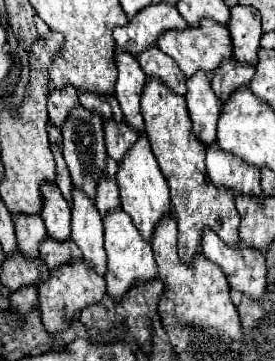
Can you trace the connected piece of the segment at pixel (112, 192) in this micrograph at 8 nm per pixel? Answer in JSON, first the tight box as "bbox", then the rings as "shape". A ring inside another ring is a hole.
{"bbox":[95,157,121,215],"shape":[[[107,157],[105,175],[101,177],[101,181],[97,185],[97,195],[95,195],[95,205],[101,211],[101,215],[105,215],[109,209],[115,209],[121,205],[119,187],[115,183],[115,173],[117,173],[117,161]]]}

